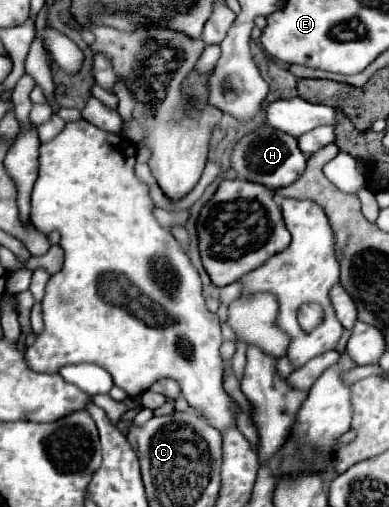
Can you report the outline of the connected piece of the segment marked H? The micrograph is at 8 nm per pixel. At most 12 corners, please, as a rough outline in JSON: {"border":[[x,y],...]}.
{"border":[[262,124],[236,142],[238,178],[270,190],[306,168],[294,136]]}

